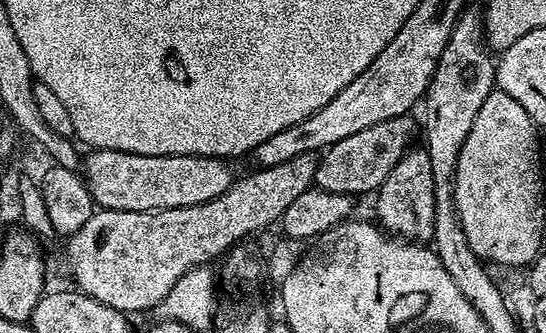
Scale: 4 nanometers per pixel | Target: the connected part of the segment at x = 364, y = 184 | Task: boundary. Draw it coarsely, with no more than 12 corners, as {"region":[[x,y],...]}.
{"region":[[401,115],[338,141],[315,186],[359,197],[381,187],[416,133]]}

